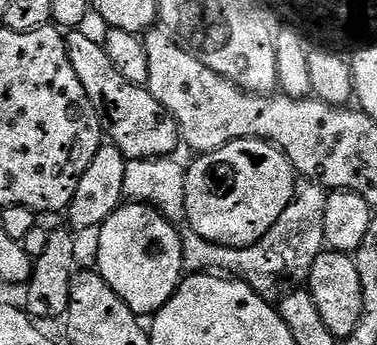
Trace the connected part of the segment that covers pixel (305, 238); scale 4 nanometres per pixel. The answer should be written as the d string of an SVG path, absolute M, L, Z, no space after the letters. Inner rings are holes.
M304 179L298 180L291 203L287 203L287 211L283 211L283 215L279 215L279 219L275 219L275 227L271 227L271 231L267 231L267 235L263 235L263 239L259 239L259 243L251 243L242 249L211 243L207 239L203 239L203 235L199 235L193 229L182 228L180 235L185 269L189 273L215 273L232 277L238 281L246 281L260 297L265 298L270 303L276 302L290 292L294 286L308 278L311 263L315 263L315 259L326 248L325 236L323 235L323 218L327 211L328 198L329 193L319 183Z

